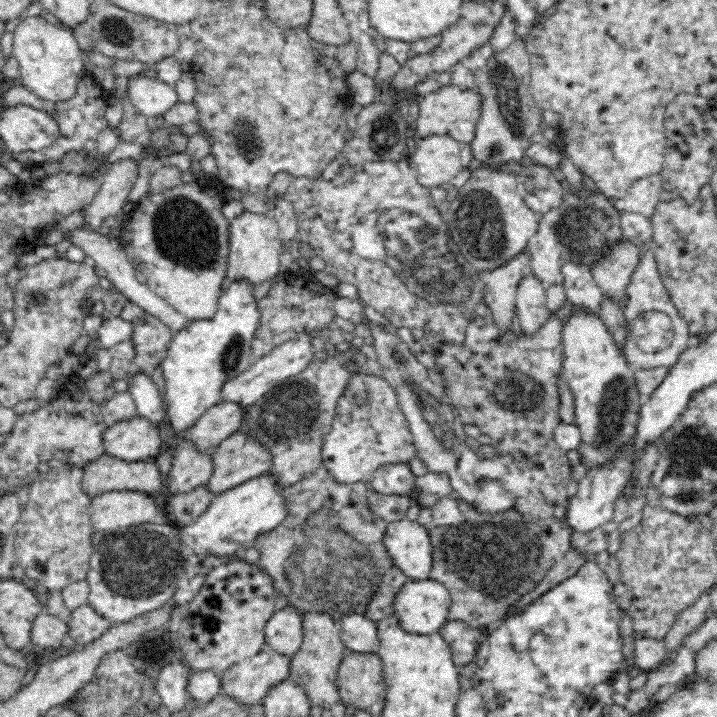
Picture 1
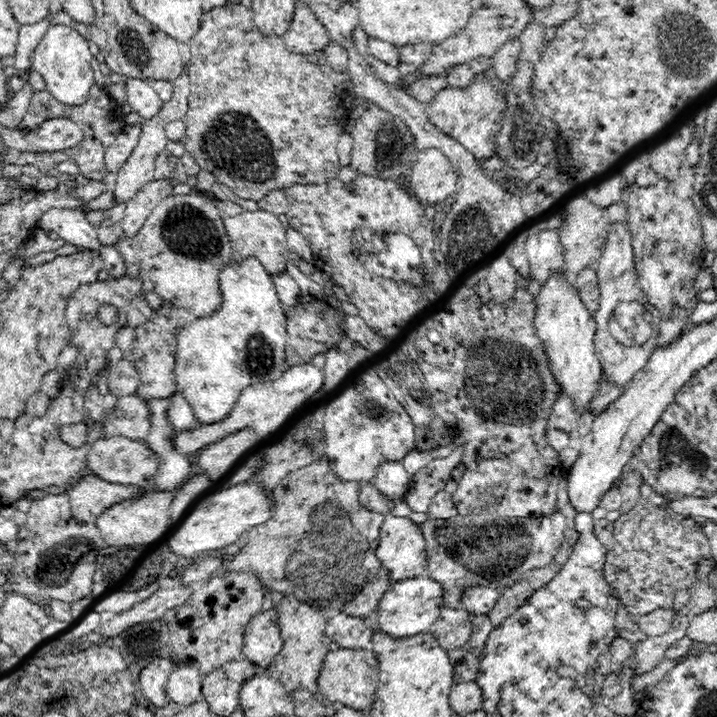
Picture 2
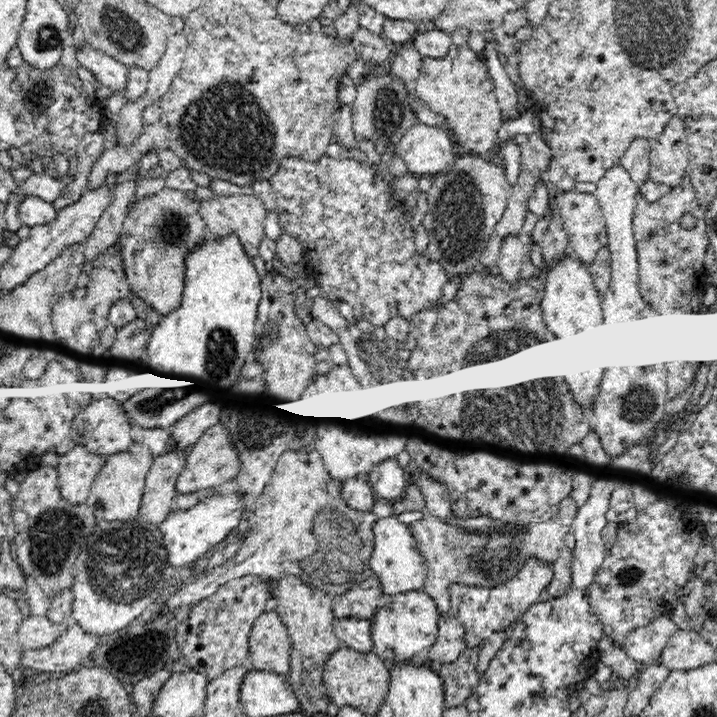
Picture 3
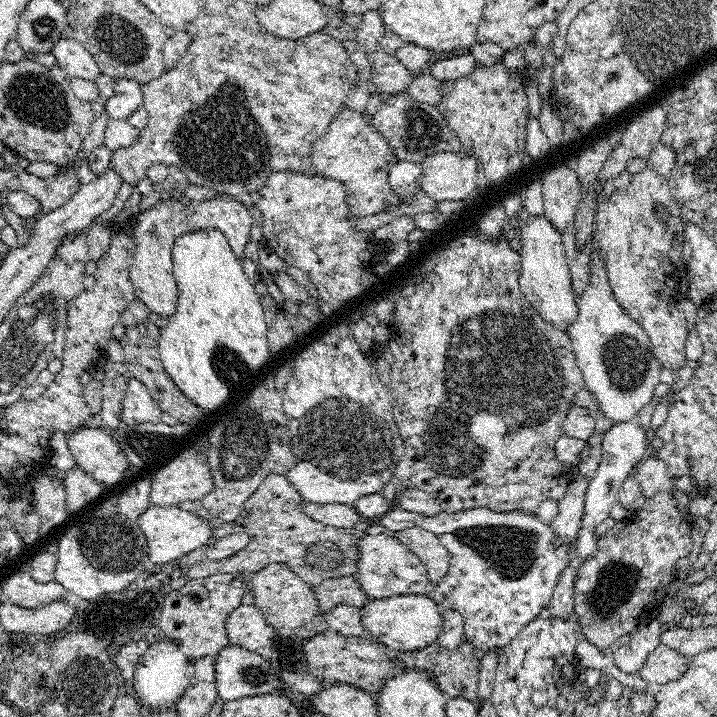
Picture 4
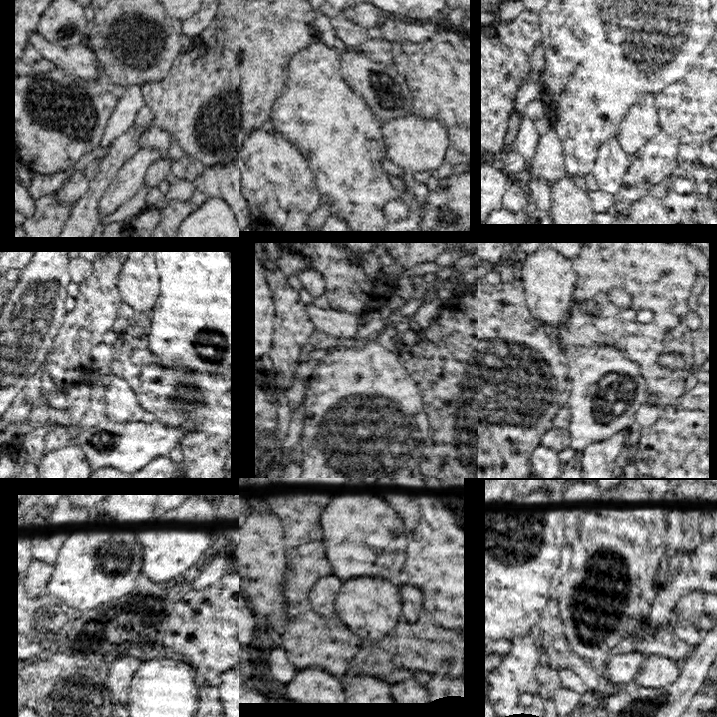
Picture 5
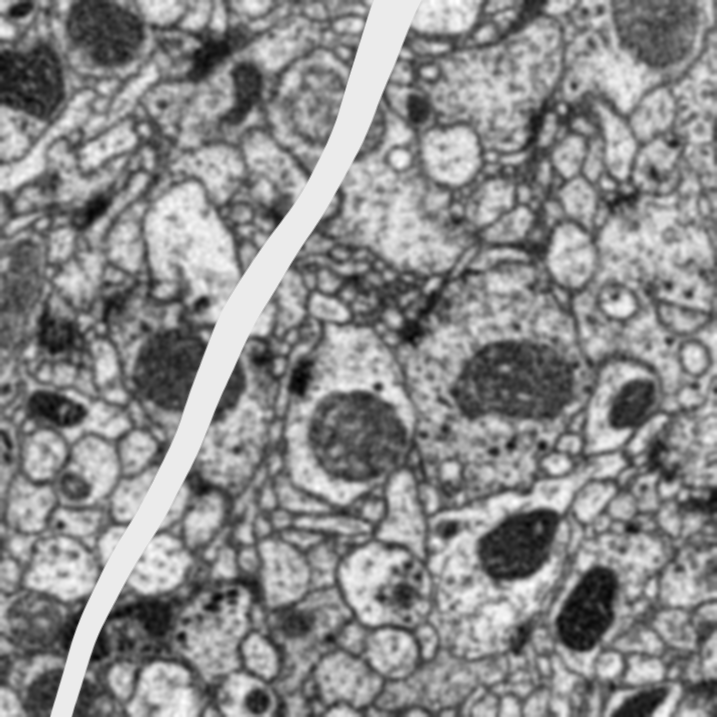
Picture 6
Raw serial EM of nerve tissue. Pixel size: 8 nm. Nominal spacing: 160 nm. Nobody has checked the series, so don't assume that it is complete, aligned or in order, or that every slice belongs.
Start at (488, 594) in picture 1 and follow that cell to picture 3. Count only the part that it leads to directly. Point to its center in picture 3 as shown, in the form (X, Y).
(452, 555)

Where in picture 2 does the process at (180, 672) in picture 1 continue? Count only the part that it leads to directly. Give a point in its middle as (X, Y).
(153, 681)

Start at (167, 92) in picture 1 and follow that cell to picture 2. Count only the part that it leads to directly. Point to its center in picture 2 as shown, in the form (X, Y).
(141, 96)

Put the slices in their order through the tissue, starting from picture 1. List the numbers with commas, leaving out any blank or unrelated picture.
1, 2, 3, 4, 5, 6

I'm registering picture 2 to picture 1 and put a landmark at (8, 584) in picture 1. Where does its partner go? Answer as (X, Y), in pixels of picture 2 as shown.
(23, 597)

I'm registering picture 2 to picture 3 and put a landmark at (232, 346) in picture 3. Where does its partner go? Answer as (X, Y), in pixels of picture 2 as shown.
(265, 342)

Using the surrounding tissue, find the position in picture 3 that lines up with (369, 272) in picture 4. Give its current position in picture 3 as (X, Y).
(361, 247)

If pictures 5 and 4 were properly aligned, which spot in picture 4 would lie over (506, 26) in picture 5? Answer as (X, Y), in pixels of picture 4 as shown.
(526, 49)

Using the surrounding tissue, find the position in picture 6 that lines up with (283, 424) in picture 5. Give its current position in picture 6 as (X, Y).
(279, 415)

